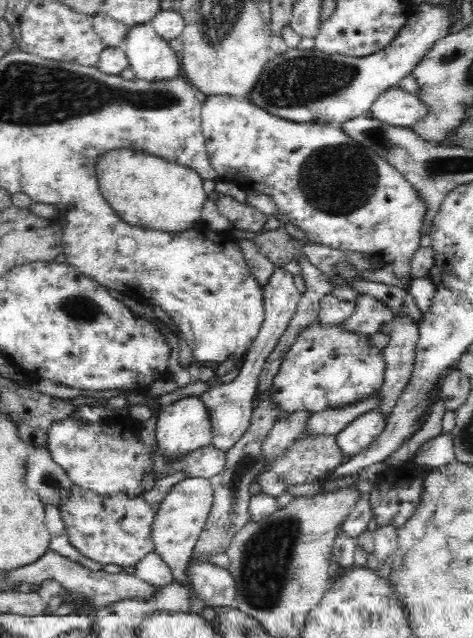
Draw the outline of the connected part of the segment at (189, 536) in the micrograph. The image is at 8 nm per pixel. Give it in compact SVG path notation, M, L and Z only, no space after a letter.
M185 477L170 489L162 503L156 509L150 529L150 538L154 550L166 563L172 572L173 581L186 583L186 568L190 565L190 557L199 541L198 537L205 527L211 506L213 505L213 490L206 478Z

